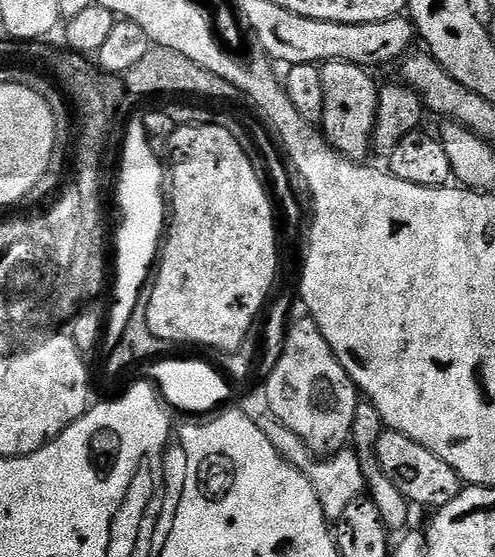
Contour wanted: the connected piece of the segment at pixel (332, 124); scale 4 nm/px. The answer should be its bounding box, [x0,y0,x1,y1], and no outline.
[319,60,378,162]

